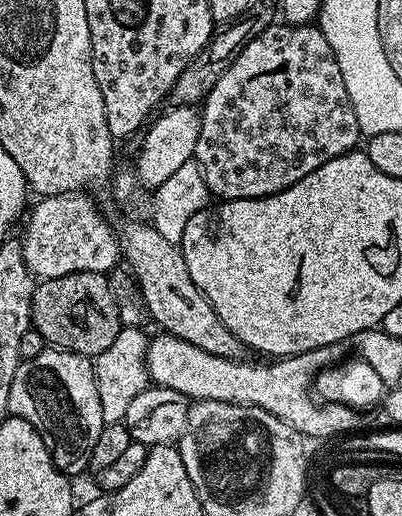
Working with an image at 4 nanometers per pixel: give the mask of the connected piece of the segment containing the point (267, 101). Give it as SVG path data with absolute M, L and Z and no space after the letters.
M274 22L263 34L248 40L227 66L223 78L215 82L199 111L199 142L193 154L210 193L221 200L259 198L289 188L299 178L307 178L311 170L331 162L331 158L354 151L363 136L339 62L320 27L312 23Z

